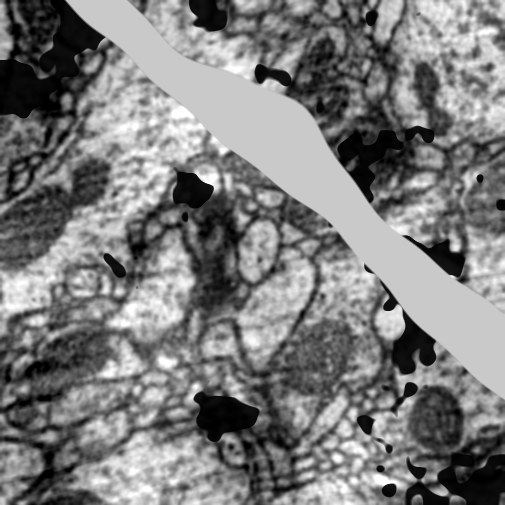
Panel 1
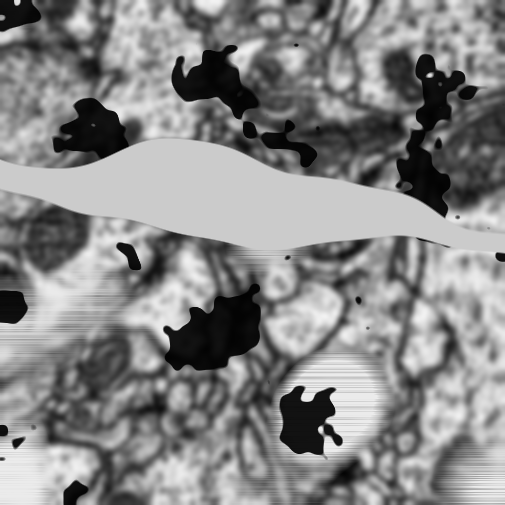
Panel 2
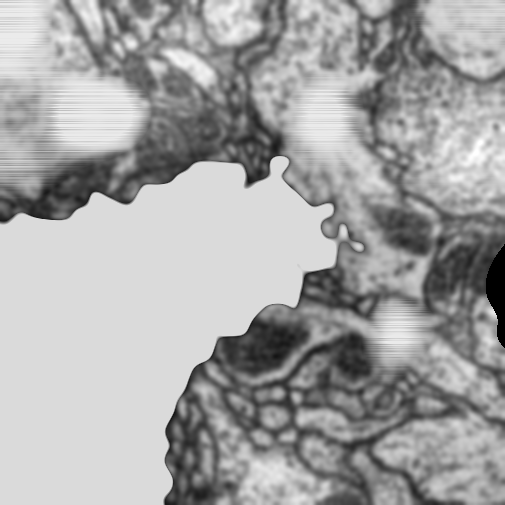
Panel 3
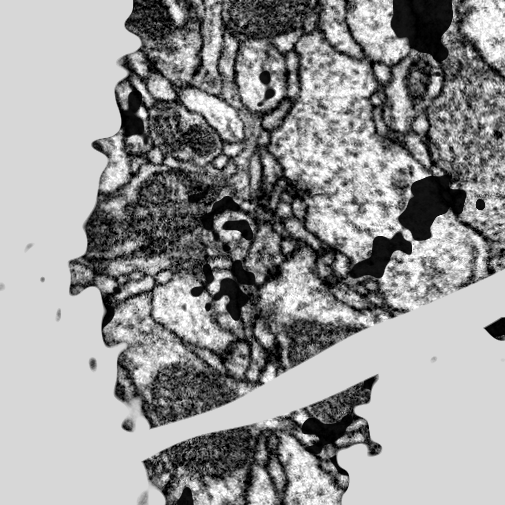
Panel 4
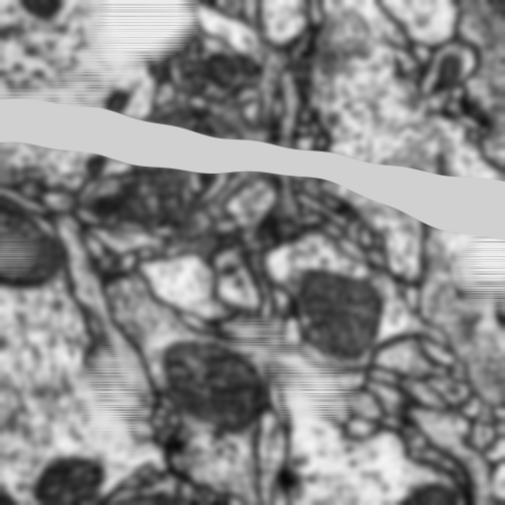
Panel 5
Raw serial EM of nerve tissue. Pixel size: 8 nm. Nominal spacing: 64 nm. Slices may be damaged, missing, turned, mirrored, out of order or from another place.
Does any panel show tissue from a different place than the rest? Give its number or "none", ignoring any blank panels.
none

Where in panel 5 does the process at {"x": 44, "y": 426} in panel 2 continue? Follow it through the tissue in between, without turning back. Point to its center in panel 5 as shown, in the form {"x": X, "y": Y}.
{"x": 504, "y": 447}

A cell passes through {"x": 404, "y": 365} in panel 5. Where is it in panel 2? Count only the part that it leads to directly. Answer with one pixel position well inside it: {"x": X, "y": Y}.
{"x": 109, "y": 362}

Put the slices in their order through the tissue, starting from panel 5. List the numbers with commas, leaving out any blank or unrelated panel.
5, 4, 3, 2, 1

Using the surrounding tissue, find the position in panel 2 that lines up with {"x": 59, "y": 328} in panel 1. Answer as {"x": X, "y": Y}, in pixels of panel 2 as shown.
{"x": 92, "y": 339}

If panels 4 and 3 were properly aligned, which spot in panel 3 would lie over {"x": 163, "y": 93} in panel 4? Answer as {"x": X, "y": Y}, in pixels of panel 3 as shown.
{"x": 131, "y": 42}

